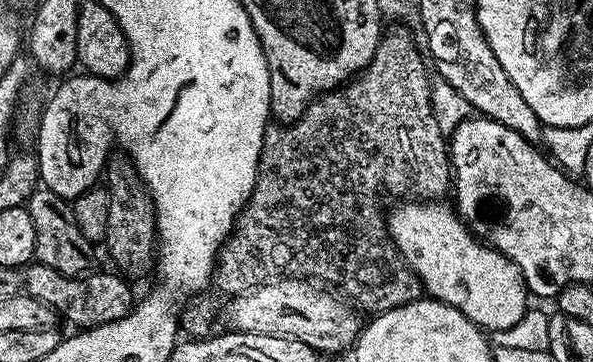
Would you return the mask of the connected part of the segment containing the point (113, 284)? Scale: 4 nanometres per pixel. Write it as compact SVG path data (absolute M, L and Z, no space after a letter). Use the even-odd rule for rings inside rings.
M32 263L25 269L25 292L27 296L45 303L60 318L63 317L80 330L96 329L107 323L113 323L130 313L133 308L131 289L118 272L95 273L88 272L82 277L61 275L61 271L53 271L53 267L45 267Z

